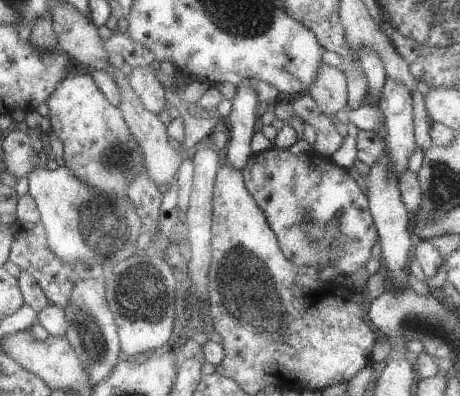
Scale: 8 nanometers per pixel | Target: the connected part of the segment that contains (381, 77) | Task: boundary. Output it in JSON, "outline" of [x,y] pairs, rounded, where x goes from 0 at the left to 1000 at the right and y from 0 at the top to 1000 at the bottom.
{"outline":[[[787,119],[778,124],[778,139],[789,162],[791,179],[802,199],[802,235],[791,245],[791,263],[809,263],[822,270],[835,240],[835,220],[843,205],[843,182],[837,172],[837,159],[822,129],[804,124],[804,119]]]}

